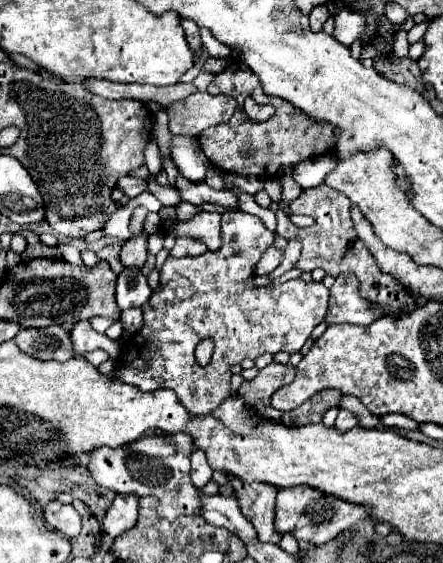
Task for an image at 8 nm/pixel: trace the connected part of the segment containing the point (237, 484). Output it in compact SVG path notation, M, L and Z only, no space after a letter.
M230 477L234 495L240 503L242 513L252 521L262 543L280 543L282 535L274 529L274 501L278 489L266 483L244 483Z

